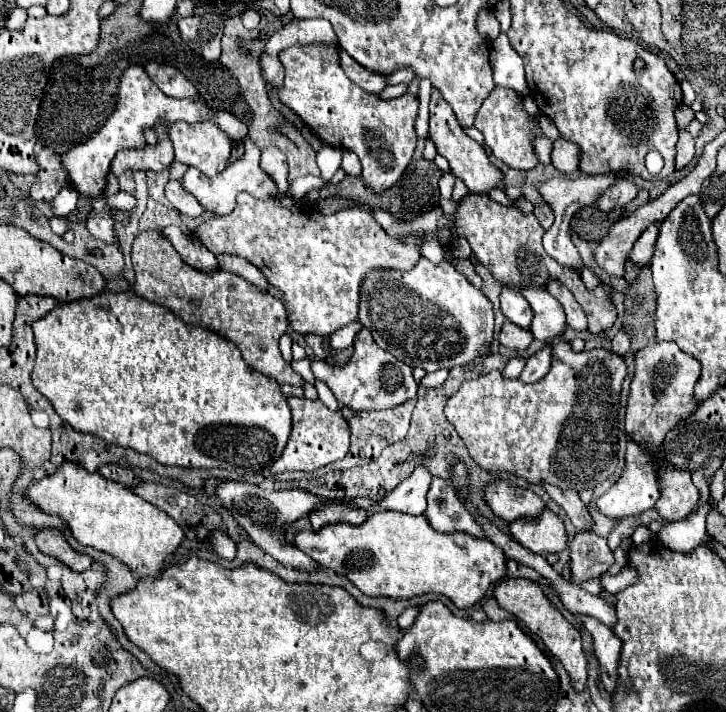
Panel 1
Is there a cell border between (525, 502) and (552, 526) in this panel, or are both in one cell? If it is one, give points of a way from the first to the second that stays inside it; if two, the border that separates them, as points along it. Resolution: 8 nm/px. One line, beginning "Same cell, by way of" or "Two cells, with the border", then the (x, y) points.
Two cells, with the border (511, 522), (516, 521), (516, 519), (536, 518), (538, 517), (538, 515), (541, 515), (541, 512), (544, 512), (547, 508)

